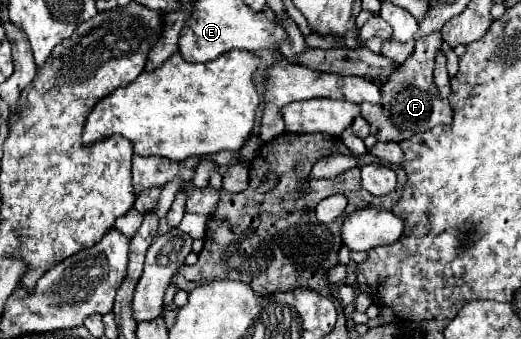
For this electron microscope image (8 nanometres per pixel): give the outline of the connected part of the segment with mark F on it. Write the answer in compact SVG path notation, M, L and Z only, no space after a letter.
M432 33L428 37L420 37L412 55L402 63L402 67L382 85L382 103L372 107L362 107L362 117L370 123L370 133L378 141L404 141L416 133L424 133L436 125L452 123L452 107L448 101L440 101L436 93L436 85L432 81L434 57L442 47L442 35Z

